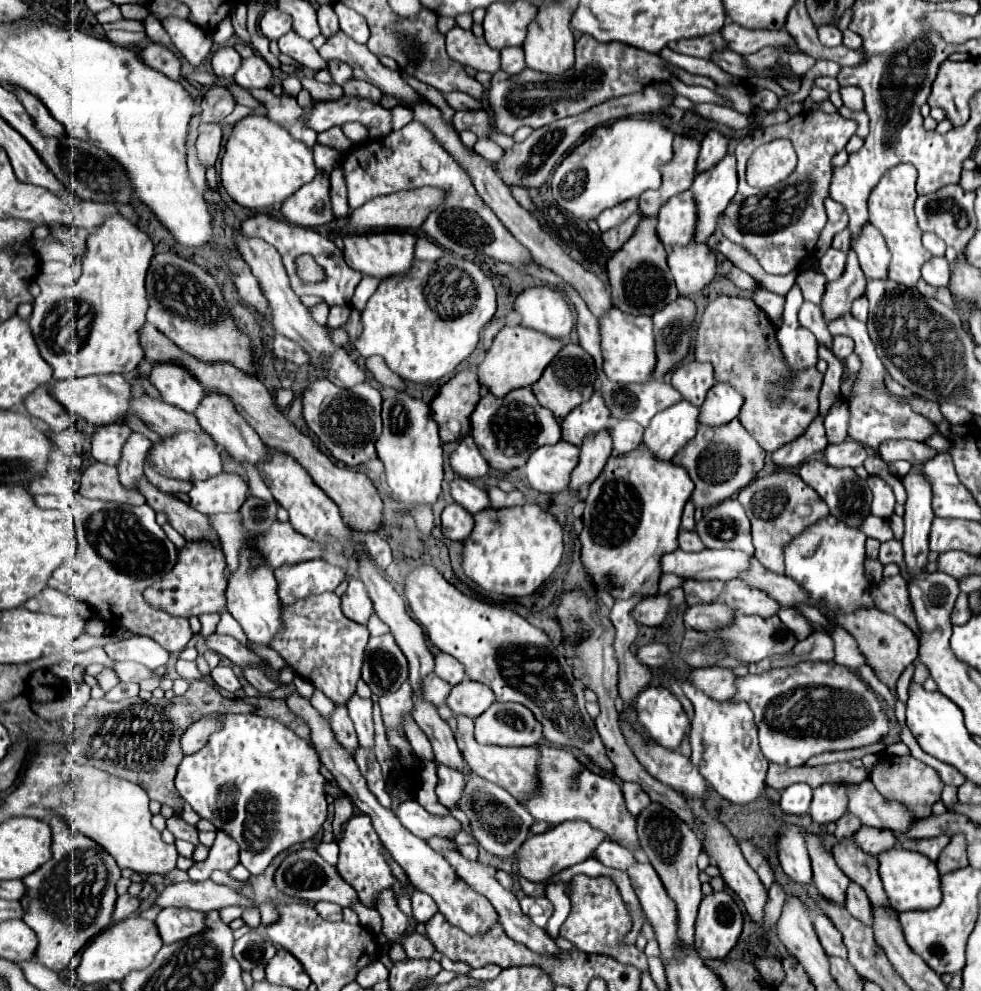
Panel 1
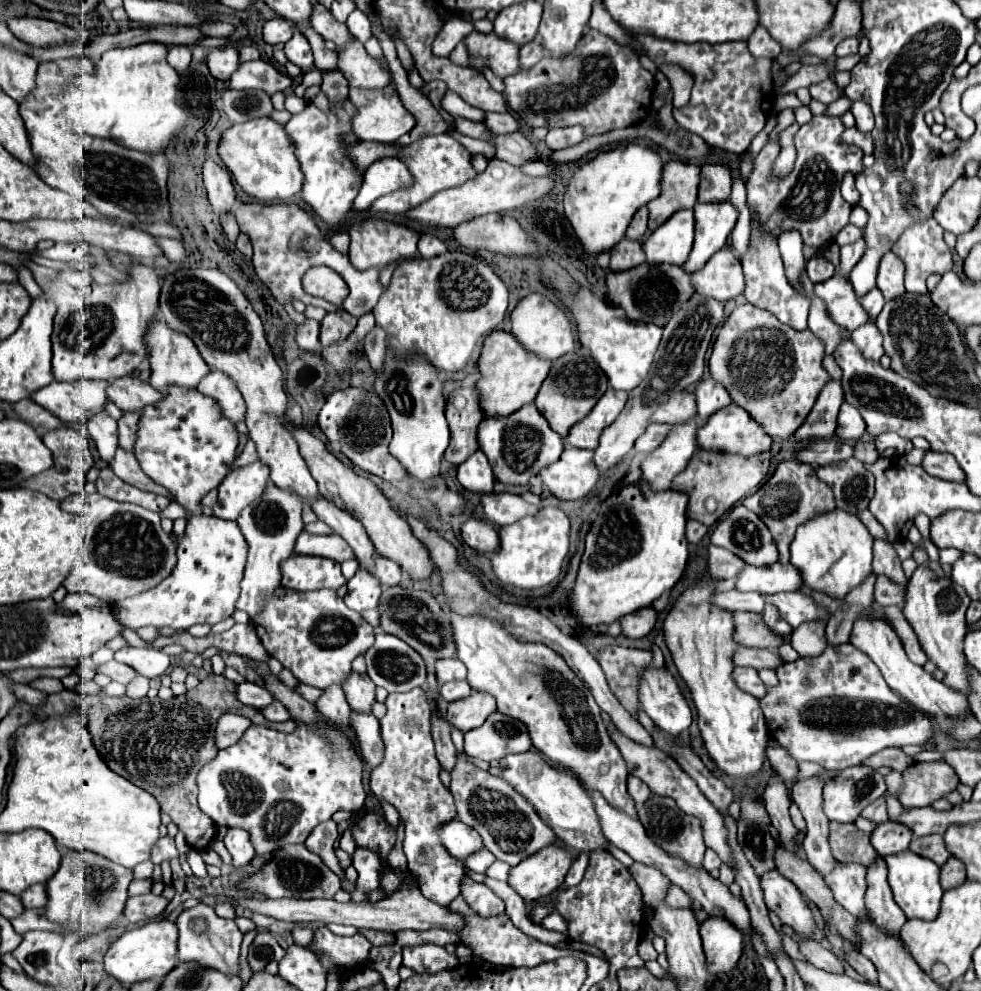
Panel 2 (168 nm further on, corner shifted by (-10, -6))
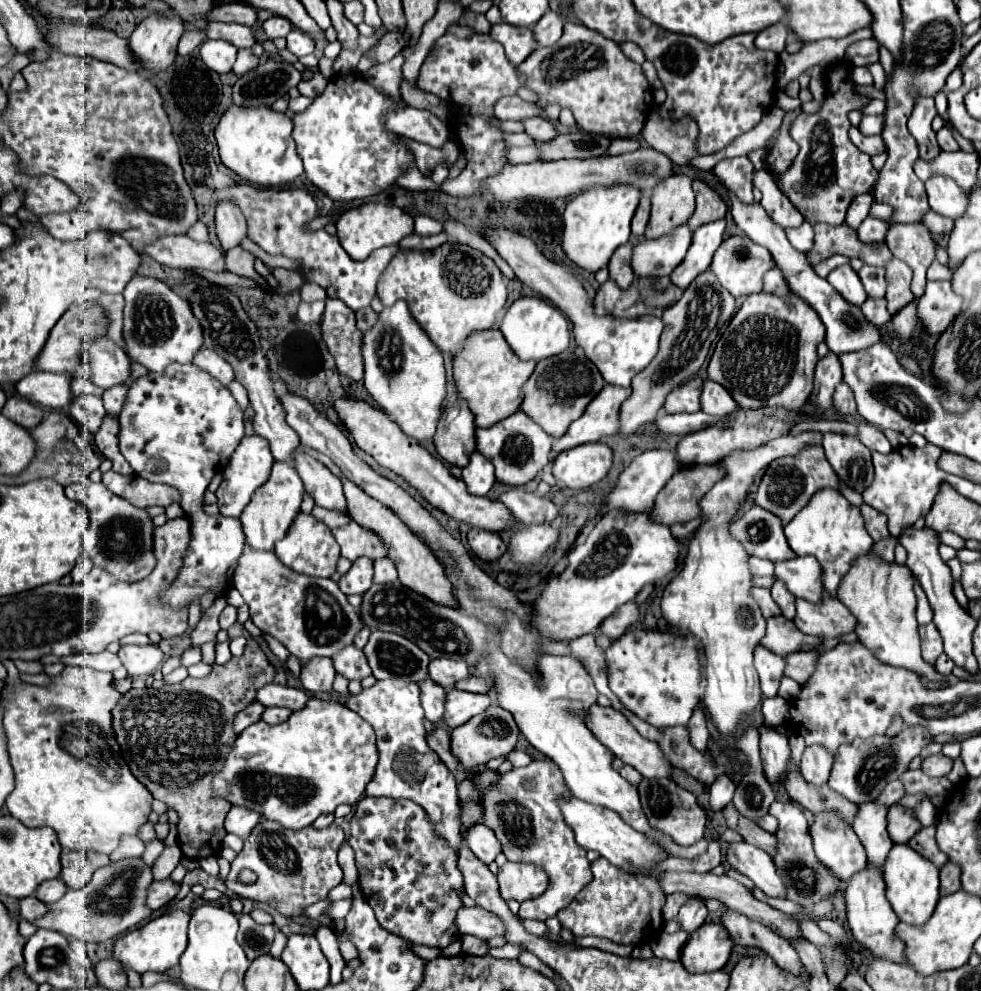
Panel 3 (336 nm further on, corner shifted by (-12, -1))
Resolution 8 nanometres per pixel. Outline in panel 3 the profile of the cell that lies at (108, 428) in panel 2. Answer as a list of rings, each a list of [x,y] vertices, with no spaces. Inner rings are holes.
[[[79,395],[71,403],[71,417],[79,425],[87,427],[91,433],[97,433],[97,429],[101,429],[105,415],[107,415],[107,411],[103,407],[101,397],[95,397],[95,395]]]

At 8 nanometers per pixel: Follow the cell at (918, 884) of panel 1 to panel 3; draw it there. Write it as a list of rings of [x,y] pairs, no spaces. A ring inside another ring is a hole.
[[[893,845],[883,867],[883,879],[887,885],[887,899],[901,921],[909,925],[923,925],[929,921],[939,901],[939,869],[931,865],[931,861],[919,857],[909,845]]]

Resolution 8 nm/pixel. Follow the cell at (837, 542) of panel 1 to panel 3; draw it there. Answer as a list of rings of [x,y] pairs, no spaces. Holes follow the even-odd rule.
[[[823,489],[815,493],[815,497],[793,517],[793,521],[785,527],[785,537],[789,547],[797,555],[813,555],[823,569],[823,589],[833,597],[843,581],[843,577],[851,569],[851,561],[867,555],[873,547],[869,533],[865,531],[865,523],[859,507],[853,507],[839,491]]]

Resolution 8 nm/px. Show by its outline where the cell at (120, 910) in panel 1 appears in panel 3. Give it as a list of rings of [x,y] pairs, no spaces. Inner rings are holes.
[[[171,879],[153,881],[147,889],[147,909],[151,909],[151,911],[161,909],[163,905],[167,905],[169,901],[175,899],[177,891],[179,891],[179,885],[175,885]]]

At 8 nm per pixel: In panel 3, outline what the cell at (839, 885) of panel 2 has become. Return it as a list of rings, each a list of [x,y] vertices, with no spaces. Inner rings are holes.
[[[821,813],[815,817],[811,837],[819,861],[827,865],[831,875],[843,885],[847,885],[855,873],[865,869],[867,857],[863,845],[853,829],[839,821],[833,813]]]

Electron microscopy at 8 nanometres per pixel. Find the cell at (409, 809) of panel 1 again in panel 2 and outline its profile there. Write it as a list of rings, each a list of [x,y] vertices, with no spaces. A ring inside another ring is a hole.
[[[453,820],[453,822],[449,822],[447,826],[441,826],[439,838],[441,838],[443,846],[445,846],[455,858],[463,858],[463,860],[483,848],[481,836],[479,836],[471,826],[465,826],[465,824],[459,822],[459,820]]]

